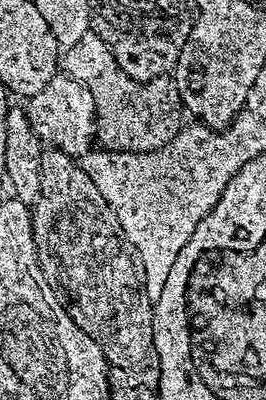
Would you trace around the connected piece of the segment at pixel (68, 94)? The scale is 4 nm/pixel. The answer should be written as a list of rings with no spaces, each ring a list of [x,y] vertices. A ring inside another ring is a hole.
[[[56,73],[49,85],[41,89],[41,93],[26,100],[25,108],[35,134],[48,148],[78,157],[96,146],[93,93],[89,93],[87,86],[81,80],[74,79],[72,75]]]

